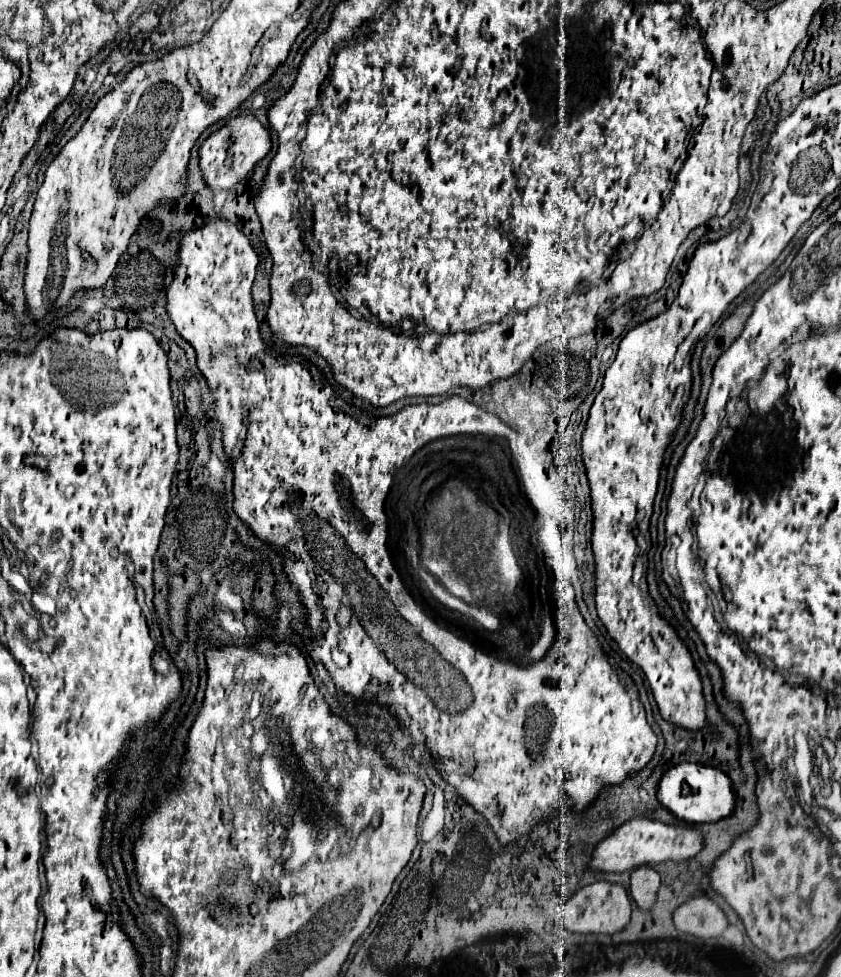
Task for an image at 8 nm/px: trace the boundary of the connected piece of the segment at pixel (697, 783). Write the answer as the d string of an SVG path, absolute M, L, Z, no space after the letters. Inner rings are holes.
M695 763L677 765L665 773L665 777L659 785L659 801L675 817L679 817L687 823L715 823L715 821L731 817L737 807L737 795L733 791L731 779L719 769L695 765ZM683 787L689 787L687 795L683 795Z

